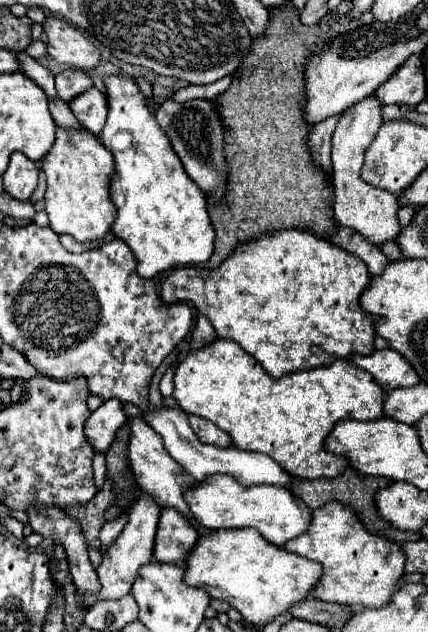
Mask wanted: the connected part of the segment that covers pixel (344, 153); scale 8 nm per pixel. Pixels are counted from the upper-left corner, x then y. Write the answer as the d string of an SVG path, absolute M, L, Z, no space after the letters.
M376 95L364 97L354 103L338 121L334 137L332 137L332 165L334 165L334 217L340 225L352 227L362 233L374 245L380 245L388 239L396 239L400 233L400 223L396 219L396 211L400 209L396 195L386 189L372 187L360 181L360 169L364 161L364 149L372 143L376 127L382 121L382 103Z

